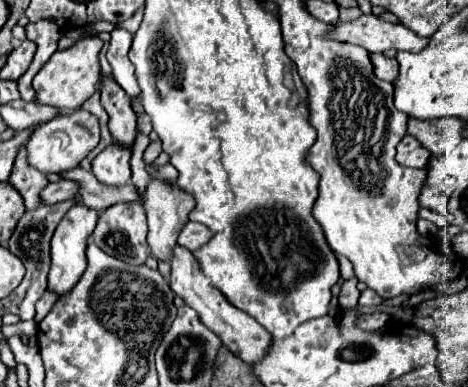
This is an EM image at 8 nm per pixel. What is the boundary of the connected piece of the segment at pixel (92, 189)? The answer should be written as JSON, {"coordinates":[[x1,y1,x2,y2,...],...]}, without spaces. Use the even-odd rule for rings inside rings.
{"coordinates":[[80,166,74,170,62,172,60,178,64,178,64,180,68,178,68,180,76,182,82,204,88,208,94,208,98,212,102,212,104,208,110,208,116,202,136,202,138,200,138,192,132,184,126,184,122,188,108,188,108,186,100,184,92,172,86,172]]}

